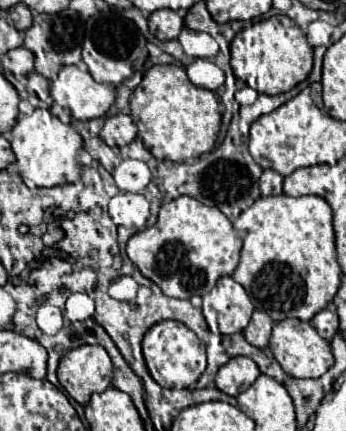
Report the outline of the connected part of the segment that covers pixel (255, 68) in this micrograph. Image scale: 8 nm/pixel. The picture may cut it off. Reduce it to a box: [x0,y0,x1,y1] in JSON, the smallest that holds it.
[230,16,312,96]

